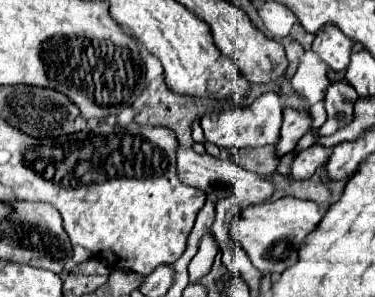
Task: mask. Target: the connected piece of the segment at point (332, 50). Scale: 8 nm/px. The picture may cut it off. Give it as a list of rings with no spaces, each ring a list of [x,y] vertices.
[[[334,24],[320,28],[312,42],[312,52],[320,56],[332,70],[346,70],[354,42]]]

